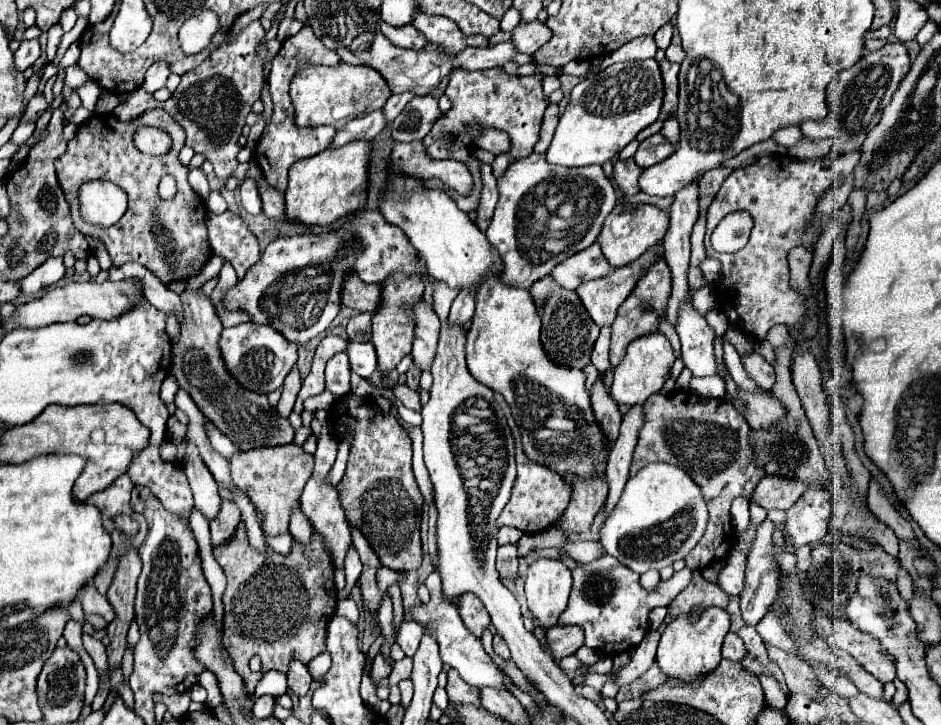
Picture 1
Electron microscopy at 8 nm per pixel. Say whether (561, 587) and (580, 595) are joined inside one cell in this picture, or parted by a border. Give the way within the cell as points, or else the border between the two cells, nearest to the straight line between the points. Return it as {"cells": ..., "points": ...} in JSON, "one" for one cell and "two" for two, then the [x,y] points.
{"cells":"two","points":[[558,625],[559,616],[561,615],[561,612],[565,610],[565,608],[568,606],[568,601],[571,595],[571,590],[573,587],[572,570]]}

